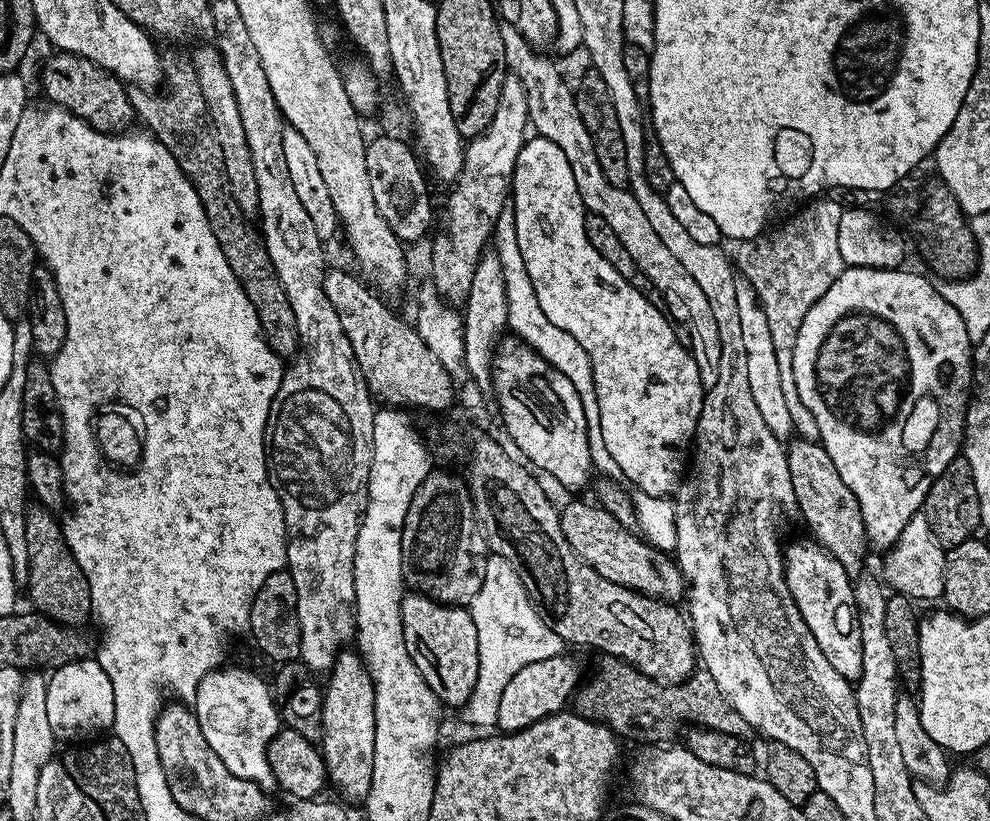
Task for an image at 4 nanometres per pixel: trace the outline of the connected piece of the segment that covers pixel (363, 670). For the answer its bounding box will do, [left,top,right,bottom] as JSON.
[322,651,374,801]

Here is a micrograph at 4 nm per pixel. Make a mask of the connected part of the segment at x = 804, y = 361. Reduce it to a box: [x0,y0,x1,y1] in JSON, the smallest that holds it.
[794,267,974,550]

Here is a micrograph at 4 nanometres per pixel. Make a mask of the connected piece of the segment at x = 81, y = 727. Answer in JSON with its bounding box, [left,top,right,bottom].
[46,658,114,742]

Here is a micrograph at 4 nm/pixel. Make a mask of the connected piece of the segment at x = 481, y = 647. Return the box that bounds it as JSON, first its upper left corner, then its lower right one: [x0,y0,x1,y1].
[458,555,562,730]

